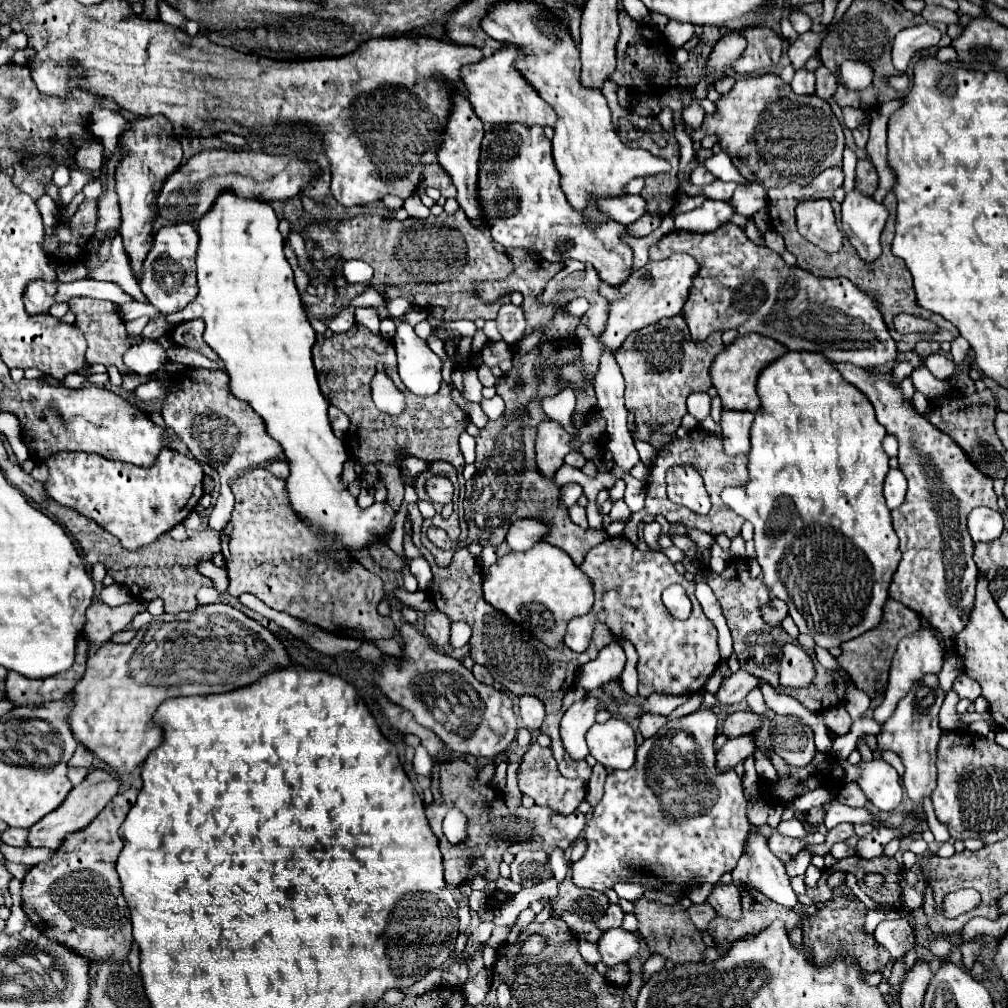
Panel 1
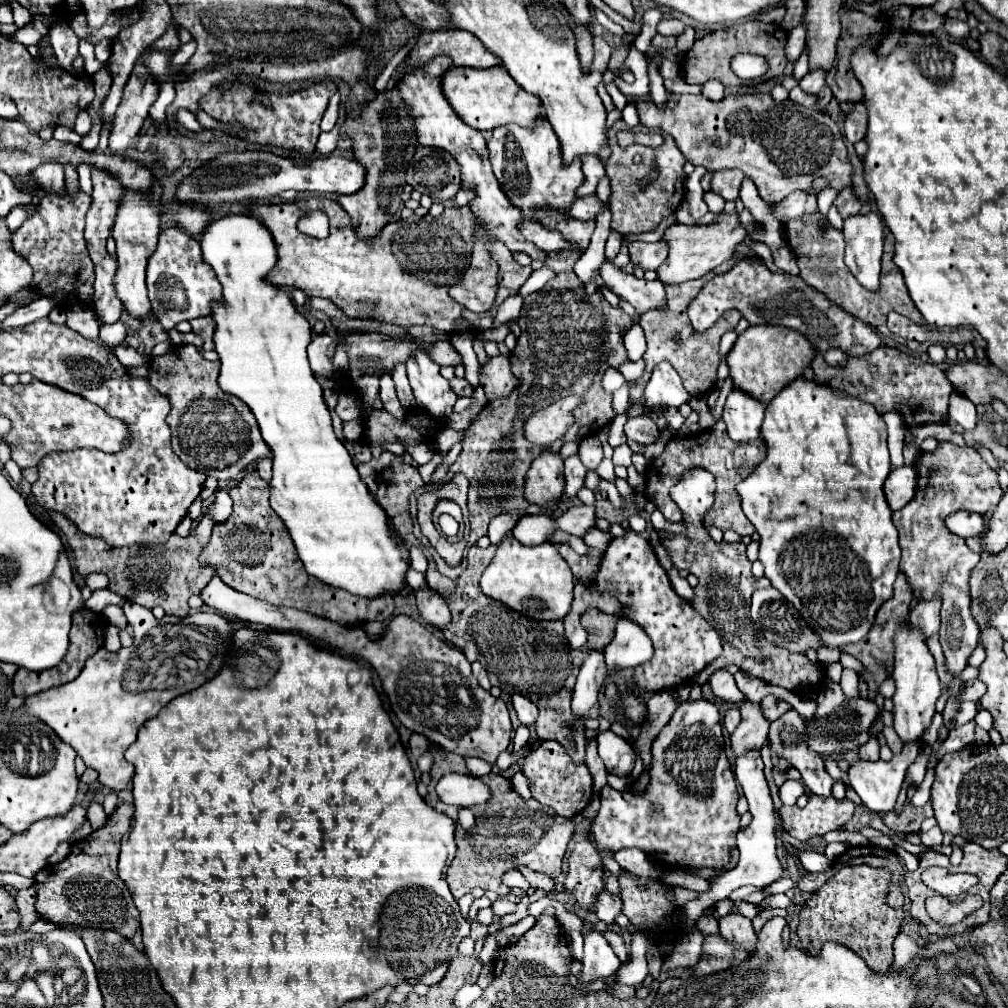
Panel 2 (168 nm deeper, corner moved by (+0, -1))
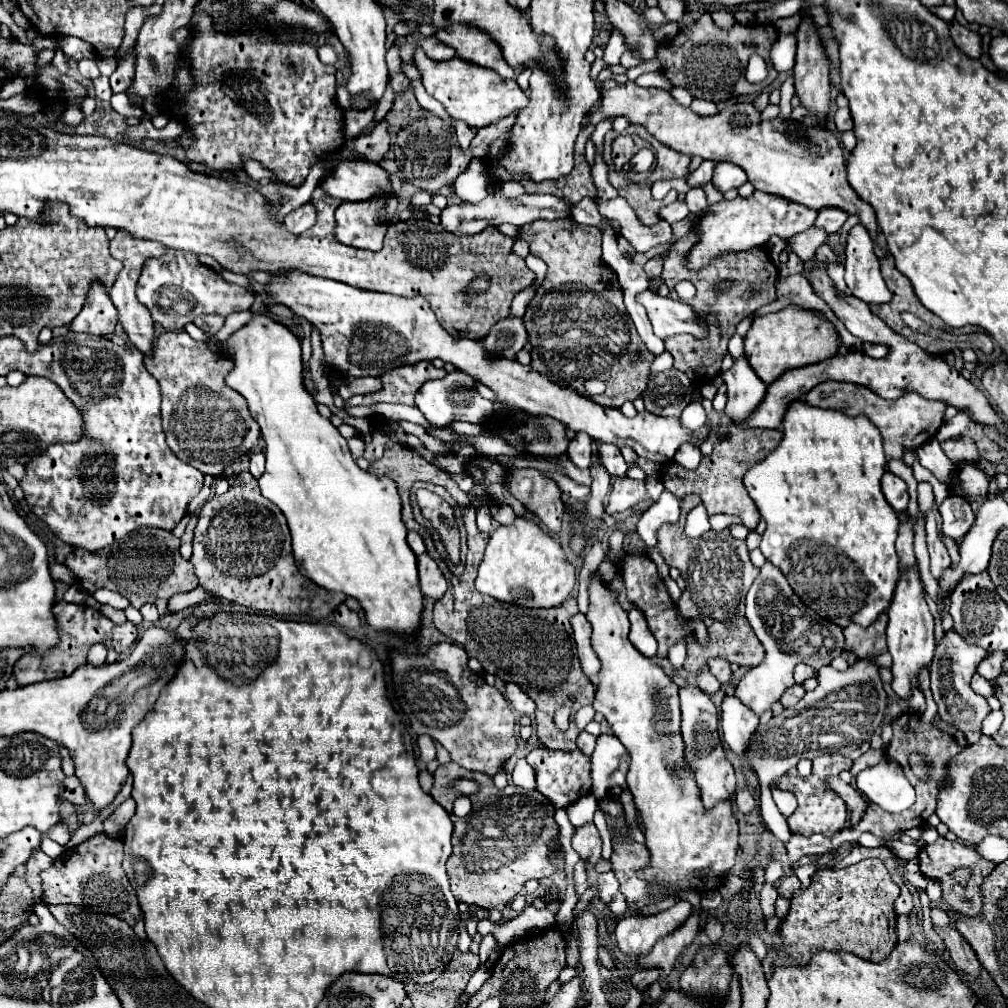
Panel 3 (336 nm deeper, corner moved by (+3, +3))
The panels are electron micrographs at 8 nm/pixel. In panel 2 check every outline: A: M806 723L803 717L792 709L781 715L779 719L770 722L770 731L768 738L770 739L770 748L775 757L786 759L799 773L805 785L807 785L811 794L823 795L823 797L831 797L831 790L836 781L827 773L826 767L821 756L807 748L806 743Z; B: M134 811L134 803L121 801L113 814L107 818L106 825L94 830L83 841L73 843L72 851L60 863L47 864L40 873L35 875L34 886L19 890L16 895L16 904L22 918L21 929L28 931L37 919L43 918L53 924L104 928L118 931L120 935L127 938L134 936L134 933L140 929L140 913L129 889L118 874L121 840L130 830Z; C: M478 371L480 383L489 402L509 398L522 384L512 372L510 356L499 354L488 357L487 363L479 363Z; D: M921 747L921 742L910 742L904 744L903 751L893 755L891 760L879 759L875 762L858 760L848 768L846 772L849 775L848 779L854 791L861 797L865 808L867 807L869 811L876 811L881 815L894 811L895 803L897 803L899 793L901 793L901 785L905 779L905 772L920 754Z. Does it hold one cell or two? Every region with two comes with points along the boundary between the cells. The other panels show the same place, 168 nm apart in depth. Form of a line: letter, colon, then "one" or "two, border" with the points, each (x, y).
A: one
B: two, border (35, 886), (34, 908), (40, 917)
C: one
D: one

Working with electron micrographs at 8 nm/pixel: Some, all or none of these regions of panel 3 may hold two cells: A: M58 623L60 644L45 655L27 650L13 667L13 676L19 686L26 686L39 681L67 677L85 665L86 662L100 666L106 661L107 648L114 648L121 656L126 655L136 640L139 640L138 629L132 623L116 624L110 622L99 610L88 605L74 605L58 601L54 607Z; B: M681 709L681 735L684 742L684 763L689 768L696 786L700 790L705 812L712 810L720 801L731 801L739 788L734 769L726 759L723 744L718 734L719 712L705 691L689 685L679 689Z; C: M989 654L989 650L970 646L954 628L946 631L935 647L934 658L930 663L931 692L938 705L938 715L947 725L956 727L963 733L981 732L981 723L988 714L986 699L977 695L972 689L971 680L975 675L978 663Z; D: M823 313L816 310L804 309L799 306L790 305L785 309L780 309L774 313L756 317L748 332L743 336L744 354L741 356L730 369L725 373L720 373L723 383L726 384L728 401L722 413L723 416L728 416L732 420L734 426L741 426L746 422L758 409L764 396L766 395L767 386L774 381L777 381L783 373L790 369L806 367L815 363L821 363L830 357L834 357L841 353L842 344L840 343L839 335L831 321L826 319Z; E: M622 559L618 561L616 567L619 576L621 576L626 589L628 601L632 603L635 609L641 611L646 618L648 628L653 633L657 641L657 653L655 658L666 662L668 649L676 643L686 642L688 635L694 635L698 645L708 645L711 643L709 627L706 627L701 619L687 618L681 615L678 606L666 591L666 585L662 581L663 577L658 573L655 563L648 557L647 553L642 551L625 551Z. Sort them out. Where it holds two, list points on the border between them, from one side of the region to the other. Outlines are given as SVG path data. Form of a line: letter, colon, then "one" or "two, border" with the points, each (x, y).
A: two, border (106, 648), (101, 643), (95, 642), (87, 650), (87, 661)
B: one
C: one
D: two, border (743, 355), (753, 372), (767, 385)
E: one

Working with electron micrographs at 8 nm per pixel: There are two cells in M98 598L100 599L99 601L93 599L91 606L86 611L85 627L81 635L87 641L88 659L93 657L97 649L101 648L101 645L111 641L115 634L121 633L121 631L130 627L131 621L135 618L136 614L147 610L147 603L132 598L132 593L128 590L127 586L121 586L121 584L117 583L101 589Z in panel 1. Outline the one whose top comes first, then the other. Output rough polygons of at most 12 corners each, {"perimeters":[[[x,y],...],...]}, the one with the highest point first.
{"perimeters":[[[117,583],[101,589],[98,598],[111,607],[134,599],[127,586]],[[93,599],[81,635],[88,659],[130,627],[147,603],[117,607]]]}

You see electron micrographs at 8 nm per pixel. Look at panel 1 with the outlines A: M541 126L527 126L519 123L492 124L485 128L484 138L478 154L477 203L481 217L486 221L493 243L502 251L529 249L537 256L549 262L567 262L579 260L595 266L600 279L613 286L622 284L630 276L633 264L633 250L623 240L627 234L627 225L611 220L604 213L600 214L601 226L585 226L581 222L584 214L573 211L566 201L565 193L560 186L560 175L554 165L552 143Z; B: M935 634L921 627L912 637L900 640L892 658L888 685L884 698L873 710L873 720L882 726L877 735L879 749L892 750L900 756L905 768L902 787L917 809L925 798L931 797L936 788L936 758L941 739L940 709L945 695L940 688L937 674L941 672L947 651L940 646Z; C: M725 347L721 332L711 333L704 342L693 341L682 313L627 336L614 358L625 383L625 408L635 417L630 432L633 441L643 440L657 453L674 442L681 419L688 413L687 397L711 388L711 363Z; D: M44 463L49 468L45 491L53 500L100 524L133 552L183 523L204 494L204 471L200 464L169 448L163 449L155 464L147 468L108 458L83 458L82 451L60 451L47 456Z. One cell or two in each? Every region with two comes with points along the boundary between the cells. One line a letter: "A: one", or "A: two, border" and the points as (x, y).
A: one
B: two, border (935, 675), (927, 673), (898, 702), (891, 716), (882, 727)
C: one
D: one

